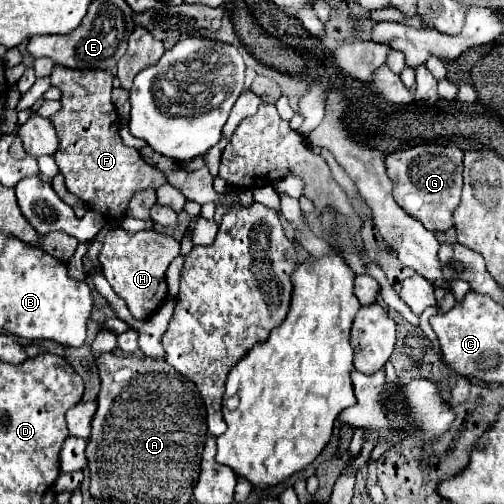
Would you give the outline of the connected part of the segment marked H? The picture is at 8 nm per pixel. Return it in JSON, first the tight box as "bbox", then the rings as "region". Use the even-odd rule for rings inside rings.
{"bbox":[100,228,180,320],"region":[[[120,228],[110,232],[104,240],[104,248],[100,250],[102,272],[114,292],[126,302],[128,310],[136,320],[146,320],[166,298],[168,286],[164,274],[170,262],[180,254],[180,242],[170,234],[162,234],[156,230],[142,230],[136,234],[128,234]]]}

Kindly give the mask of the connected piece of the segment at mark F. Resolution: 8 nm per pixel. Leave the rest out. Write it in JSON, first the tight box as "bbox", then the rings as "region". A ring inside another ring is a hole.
{"bbox":[50,66,166,220],"region":[[[54,66],[50,80],[52,86],[62,90],[62,110],[50,120],[54,120],[60,138],[54,160],[68,180],[68,190],[84,200],[90,210],[100,212],[106,220],[124,218],[134,192],[140,192],[142,188],[158,190],[166,182],[166,176],[144,162],[136,148],[128,148],[122,142],[118,134],[118,112],[110,100],[112,74],[106,70],[70,70]]]}

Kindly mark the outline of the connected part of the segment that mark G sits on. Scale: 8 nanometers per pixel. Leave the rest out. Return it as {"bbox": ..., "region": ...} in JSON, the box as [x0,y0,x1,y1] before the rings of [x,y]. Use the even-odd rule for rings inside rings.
{"bbox":[386,146,462,232],"region":[[[414,146],[386,156],[388,176],[394,182],[394,200],[428,230],[444,232],[454,226],[454,210],[462,192],[462,150],[458,146]]]}

